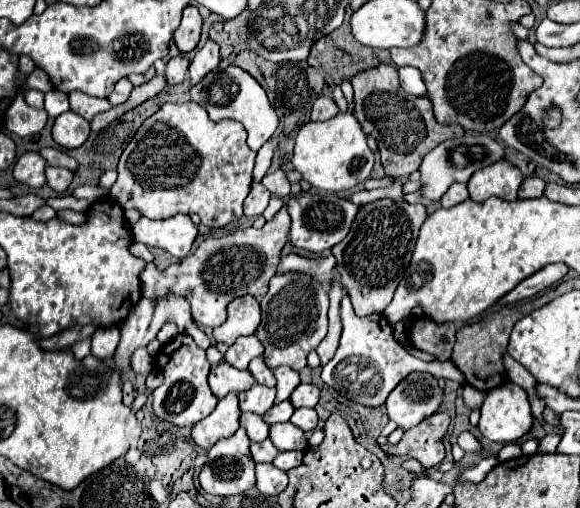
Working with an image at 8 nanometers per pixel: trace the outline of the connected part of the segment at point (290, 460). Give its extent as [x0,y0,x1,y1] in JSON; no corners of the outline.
[273,451,303,471]

